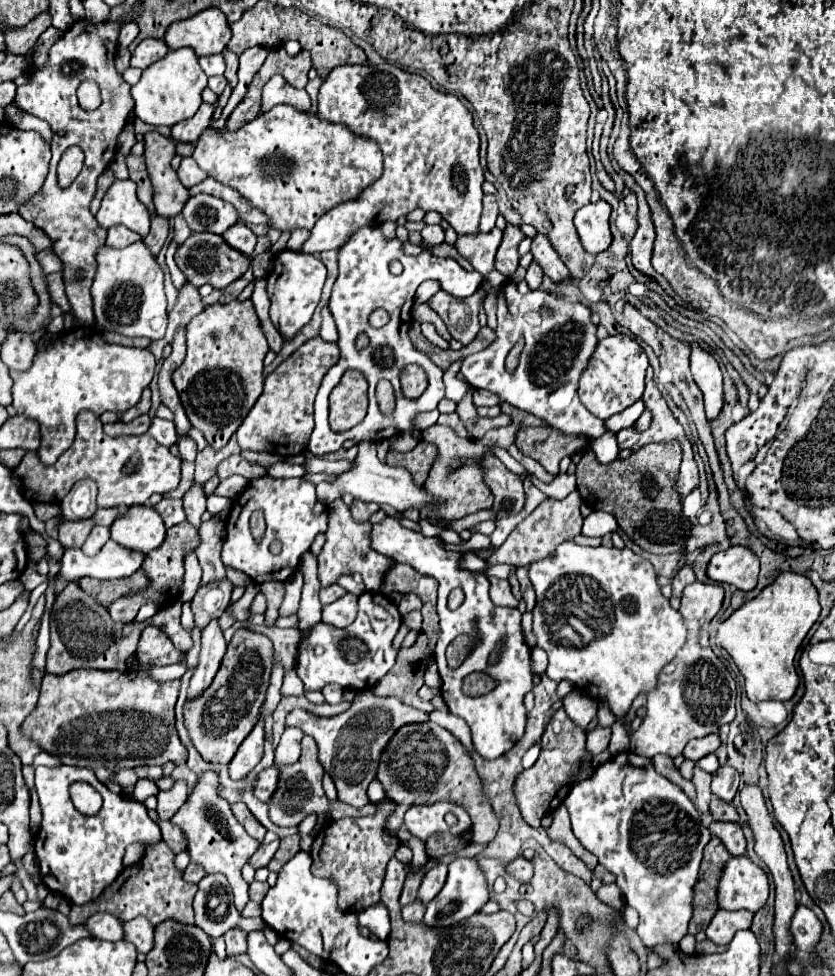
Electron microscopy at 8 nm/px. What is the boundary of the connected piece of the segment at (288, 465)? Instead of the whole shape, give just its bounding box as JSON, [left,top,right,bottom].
[268,462,304,478]

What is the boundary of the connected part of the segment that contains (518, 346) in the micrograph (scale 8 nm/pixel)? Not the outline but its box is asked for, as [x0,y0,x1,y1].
[506,338,524,372]

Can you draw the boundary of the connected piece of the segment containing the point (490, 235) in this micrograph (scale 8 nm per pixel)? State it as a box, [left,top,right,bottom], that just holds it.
[456,228,502,276]

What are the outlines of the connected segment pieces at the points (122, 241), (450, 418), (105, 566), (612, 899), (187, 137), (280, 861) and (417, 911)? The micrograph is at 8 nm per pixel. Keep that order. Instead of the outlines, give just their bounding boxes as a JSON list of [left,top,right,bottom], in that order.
[[106,226,140,248],[438,412,468,438],[58,540,144,582],[596,884,624,910],[172,102,214,142],[268,834,300,872],[402,902,426,924]]

